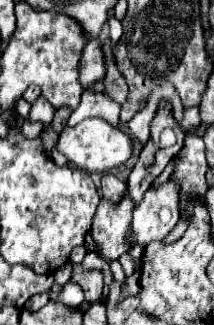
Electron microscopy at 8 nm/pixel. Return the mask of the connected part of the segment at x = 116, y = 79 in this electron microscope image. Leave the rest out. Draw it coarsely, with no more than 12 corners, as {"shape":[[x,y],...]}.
{"shape":[[104,39],[106,93],[124,103],[128,85],[110,57],[110,39]]}

